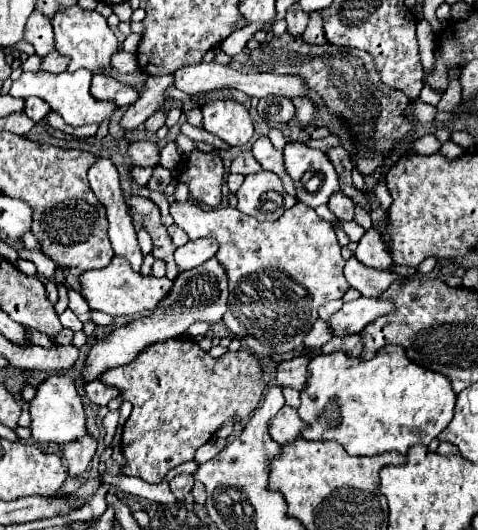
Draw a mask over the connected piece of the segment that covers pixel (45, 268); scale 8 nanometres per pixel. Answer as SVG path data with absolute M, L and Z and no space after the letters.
M24 248L18 254L20 258L33 262L38 273L43 274L47 278L53 278L57 266L41 251L29 251Z

